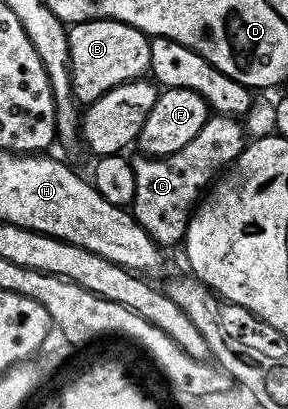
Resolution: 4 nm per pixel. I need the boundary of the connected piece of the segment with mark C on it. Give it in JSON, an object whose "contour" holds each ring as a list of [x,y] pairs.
{"contour":[[[215,115],[208,119],[205,129],[201,129],[185,149],[181,149],[181,153],[173,153],[164,159],[139,157],[134,160],[137,197],[133,214],[145,233],[149,233],[160,247],[170,249],[186,240],[187,226],[191,224],[192,214],[205,192],[242,157],[249,146],[243,125],[240,120],[230,119],[227,115]]]}

